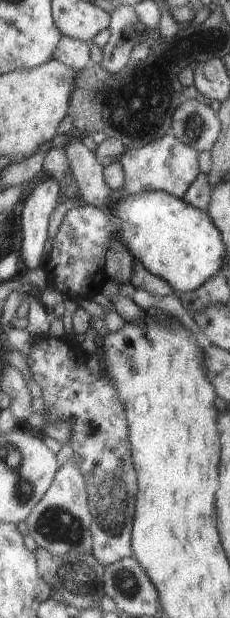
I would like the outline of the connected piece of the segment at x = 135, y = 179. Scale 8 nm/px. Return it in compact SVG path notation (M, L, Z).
M173 133L156 139L142 148L130 148L128 152L120 158L124 167L126 182L119 192L124 196L163 190L182 198L185 197L189 188L192 187L192 183L201 174L199 171L199 152L175 137Z

